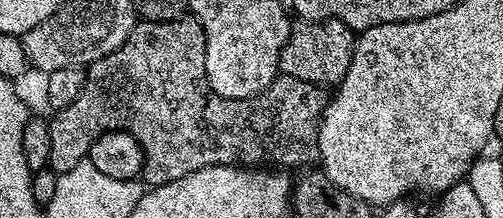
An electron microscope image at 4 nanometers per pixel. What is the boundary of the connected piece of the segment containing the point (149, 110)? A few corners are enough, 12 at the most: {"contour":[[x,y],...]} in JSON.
{"contour":[[193,17],[136,22],[49,119],[56,176],[110,131],[141,179],[316,162],[322,90],[214,95]]}

